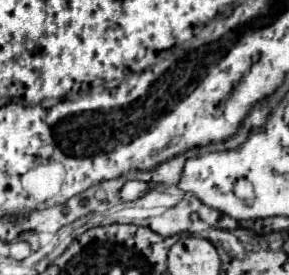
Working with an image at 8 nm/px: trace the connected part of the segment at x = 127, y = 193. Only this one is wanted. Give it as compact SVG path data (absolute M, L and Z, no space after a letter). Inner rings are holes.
M127 181L127 183L123 185L123 189L121 189L121 199L123 199L123 201L133 201L133 199L137 199L137 197L143 195L143 189L145 189L145 187L151 187L151 185L145 185L145 183L141 183L141 181Z

